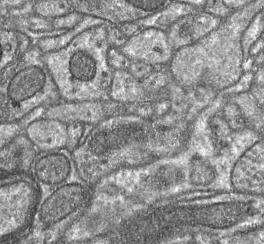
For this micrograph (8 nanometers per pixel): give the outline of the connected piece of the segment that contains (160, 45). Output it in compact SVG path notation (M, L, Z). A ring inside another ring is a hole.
M156 28L140 30L119 49L131 62L141 61L155 68L167 67L175 53L167 32Z

